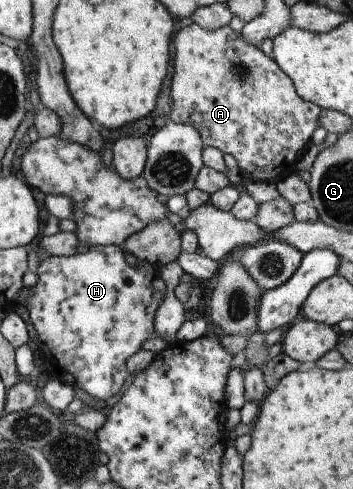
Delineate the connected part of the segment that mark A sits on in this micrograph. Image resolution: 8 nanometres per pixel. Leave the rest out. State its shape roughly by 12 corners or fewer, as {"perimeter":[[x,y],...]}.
{"perimeter":[[229,26],[174,34],[169,120],[297,172],[322,109]]}

